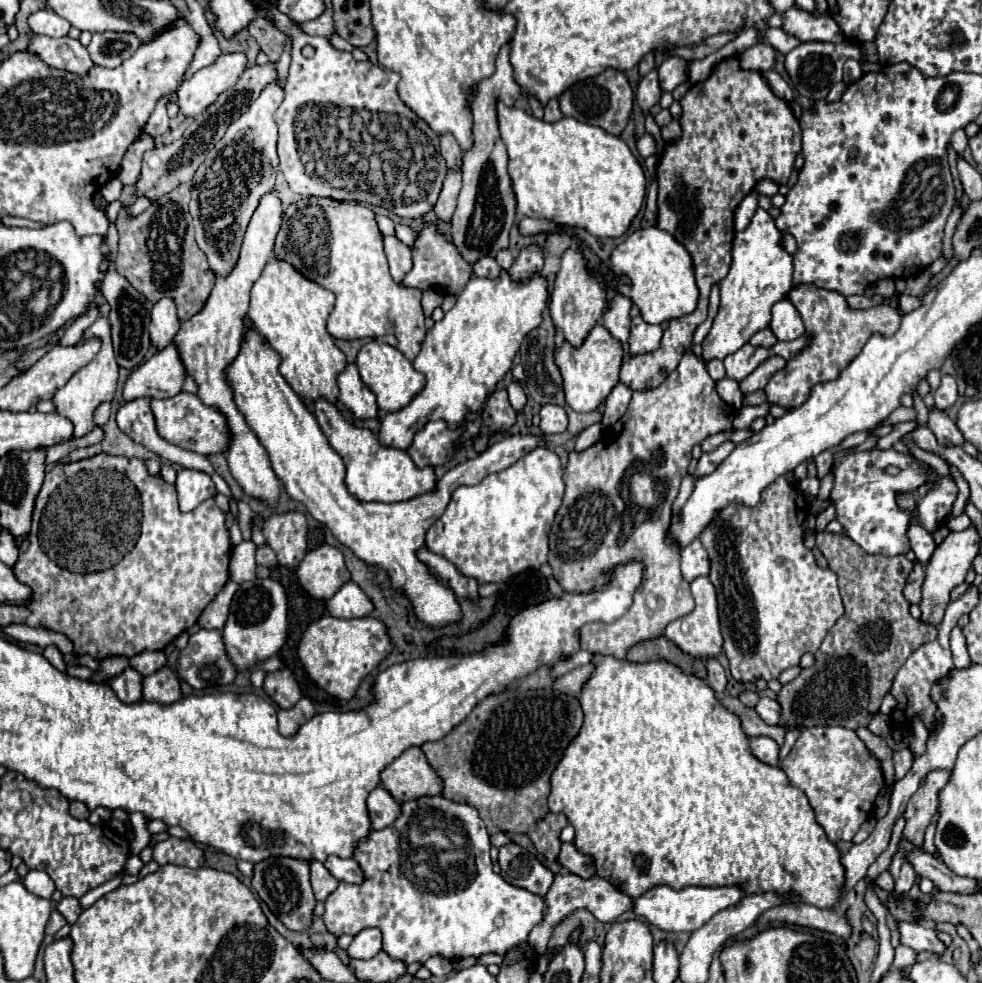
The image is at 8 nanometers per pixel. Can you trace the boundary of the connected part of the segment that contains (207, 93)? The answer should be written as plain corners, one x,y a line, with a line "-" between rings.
222,54
214,64
198,70
192,78
184,80
176,92
180,114
184,118
200,116
210,104
218,100
222,92
230,90
236,84
244,68
244,54

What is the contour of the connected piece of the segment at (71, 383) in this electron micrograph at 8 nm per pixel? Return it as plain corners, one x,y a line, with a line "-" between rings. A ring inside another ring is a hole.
102,304
100,306
102,310
102,316
84,332
84,338
90,338
90,336
98,336
102,340
102,348
100,352
94,356
94,360
80,368
68,382
66,386
62,386
52,402
56,406
56,414
68,418
72,424
74,424
74,438
82,438
86,434
90,434
96,426
94,422
94,412
96,408
104,402
104,400
112,400
114,398
114,392
116,392
116,384
118,384
118,364
114,360
114,352
112,352
112,340
110,340
110,324
108,324
108,304

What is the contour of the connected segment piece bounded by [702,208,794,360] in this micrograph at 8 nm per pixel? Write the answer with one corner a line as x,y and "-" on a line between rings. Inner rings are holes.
758,208
750,226
744,232
736,232
732,246
732,264
728,276
720,282
720,310
708,336
702,342
704,360
724,360
724,356
744,346
754,332
770,324
770,308
774,302
788,296
792,288
794,258
782,246
786,232
776,228
774,218

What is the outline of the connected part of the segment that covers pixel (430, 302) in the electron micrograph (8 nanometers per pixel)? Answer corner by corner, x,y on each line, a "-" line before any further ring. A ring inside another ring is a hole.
424,290
424,292
422,292
422,310
424,310
424,316
426,316
426,318
432,316
434,308
442,306
442,298
444,298
444,296
442,296
440,292
436,292
436,290

